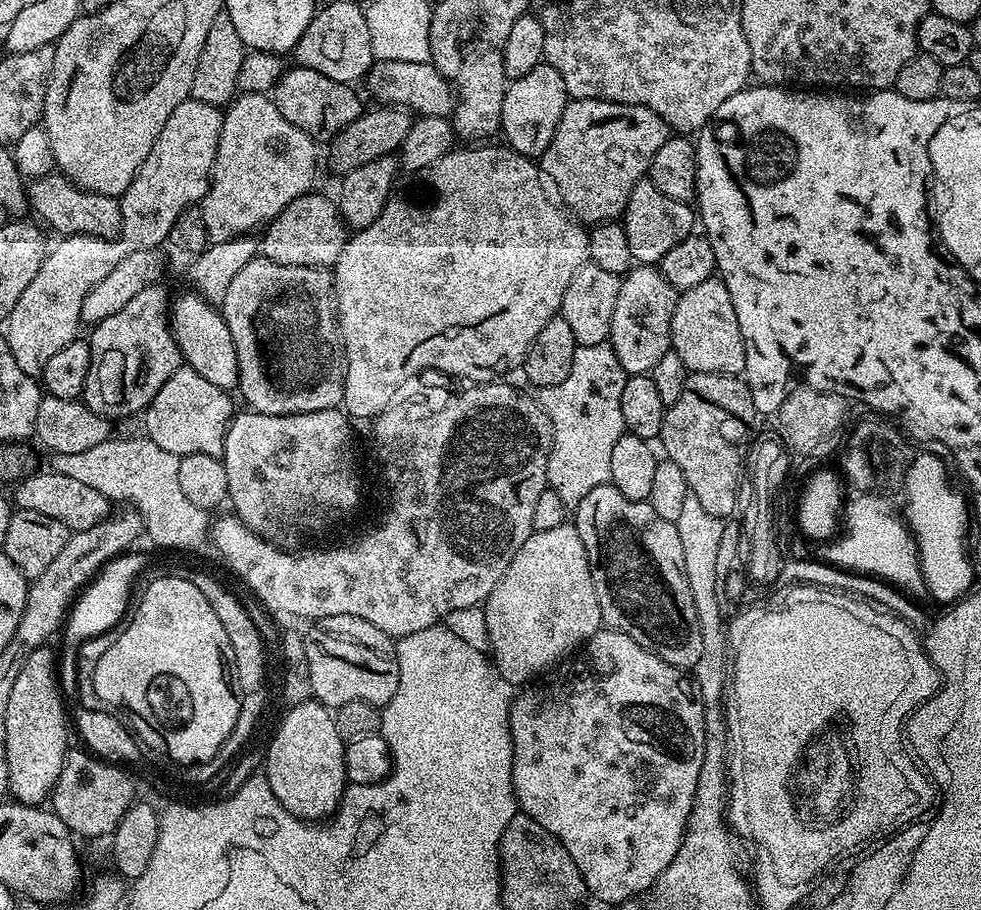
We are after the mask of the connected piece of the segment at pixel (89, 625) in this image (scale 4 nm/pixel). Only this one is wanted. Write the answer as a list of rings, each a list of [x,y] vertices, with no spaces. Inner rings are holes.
[[[125,554],[115,556],[109,560],[90,583],[77,595],[62,628],[64,636],[64,649],[58,652],[58,679],[60,691],[64,694],[75,693],[76,687],[76,650],[81,644],[85,644],[90,638],[94,638],[103,632],[109,632],[111,628],[117,627],[125,619],[130,608],[128,595],[132,592],[132,583],[136,575],[144,568],[144,560],[140,556]],[[124,611],[125,616],[124,616]],[[124,616],[124,617],[123,617]]]

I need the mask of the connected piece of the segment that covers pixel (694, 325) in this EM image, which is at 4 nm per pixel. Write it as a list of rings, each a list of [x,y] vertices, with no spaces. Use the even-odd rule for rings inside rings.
[[[713,278],[698,282],[698,286],[690,286],[690,290],[677,295],[672,319],[671,351],[682,358],[689,373],[709,372],[723,376],[740,376],[743,373],[746,366],[746,346],[742,342],[742,330],[738,330],[738,314],[734,314],[734,302],[730,302],[730,290],[726,290],[723,280]]]

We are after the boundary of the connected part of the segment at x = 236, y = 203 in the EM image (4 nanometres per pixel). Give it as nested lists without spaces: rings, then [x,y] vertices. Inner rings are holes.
[[[265,93],[237,95],[223,118],[208,192],[198,204],[213,244],[249,235],[259,220],[272,220],[294,198],[313,191],[316,180],[317,141],[286,122]]]

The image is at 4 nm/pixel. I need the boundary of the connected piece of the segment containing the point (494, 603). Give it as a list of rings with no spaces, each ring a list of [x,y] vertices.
[[[565,522],[554,526],[554,530],[532,531],[526,542],[522,542],[518,554],[514,554],[506,574],[502,574],[498,586],[494,586],[482,607],[489,631],[490,659],[506,682],[513,686],[527,685],[539,677],[536,676],[539,672],[552,667],[555,669],[561,662],[567,661],[602,627],[598,594],[594,594],[586,546],[582,546],[575,523]]]

